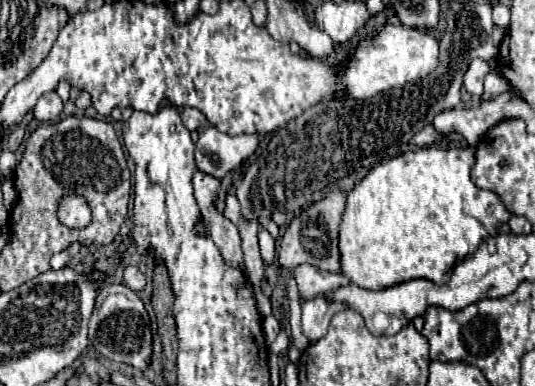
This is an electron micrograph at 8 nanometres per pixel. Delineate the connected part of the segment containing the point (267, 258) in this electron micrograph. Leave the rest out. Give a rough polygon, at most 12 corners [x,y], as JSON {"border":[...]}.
{"border":[[259,230],[259,252],[265,264],[277,260],[275,238]]}

